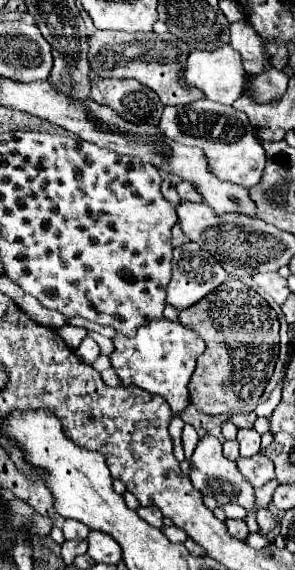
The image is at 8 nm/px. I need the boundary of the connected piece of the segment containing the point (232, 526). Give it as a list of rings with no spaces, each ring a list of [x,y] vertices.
[[[227,519],[227,521],[225,521],[225,525],[227,525],[229,535],[233,535],[233,537],[237,537],[237,539],[241,539],[241,541],[249,535],[247,525],[245,525],[245,521],[243,521],[243,519]]]

